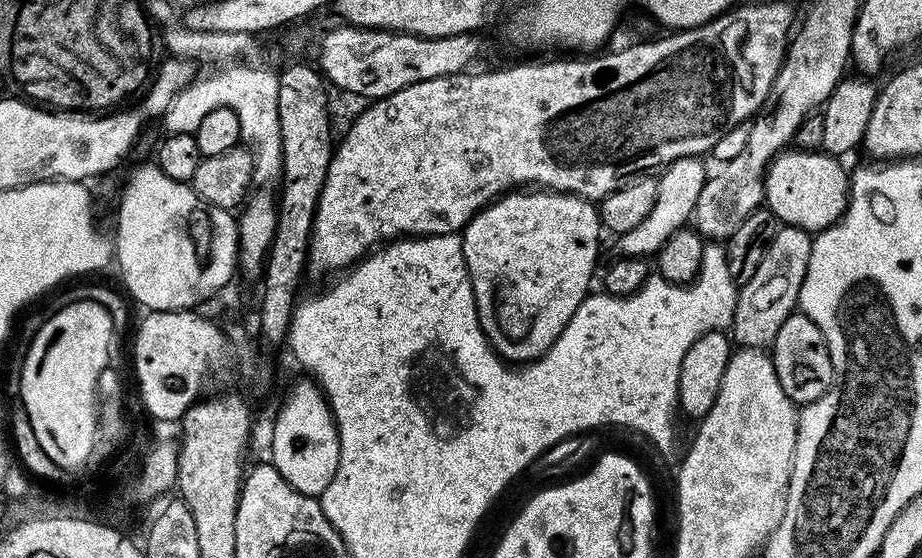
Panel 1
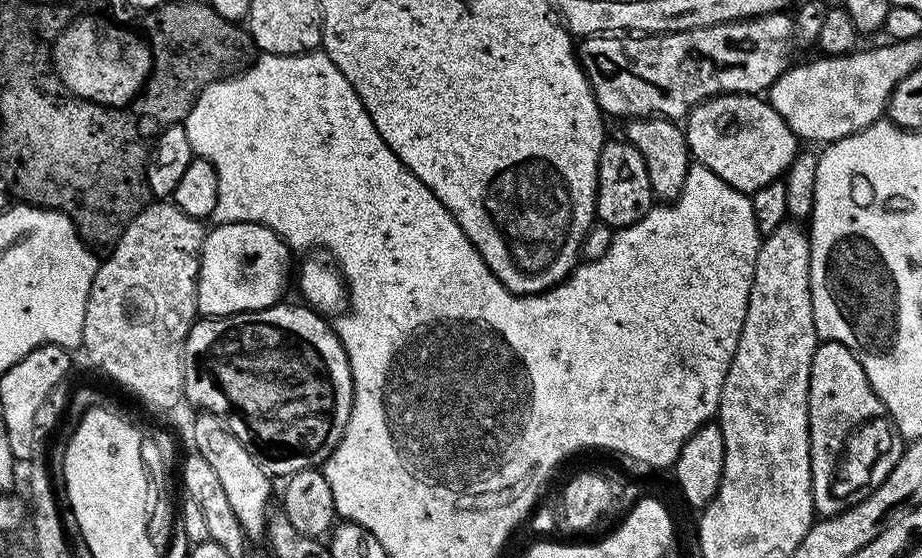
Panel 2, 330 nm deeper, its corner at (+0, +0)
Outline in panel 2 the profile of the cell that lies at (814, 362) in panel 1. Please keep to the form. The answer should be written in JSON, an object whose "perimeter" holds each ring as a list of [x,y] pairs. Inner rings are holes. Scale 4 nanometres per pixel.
{"perimeter":[[[833,340],[817,343],[810,366],[810,390],[808,391],[808,429],[810,430],[810,454],[812,455],[812,502],[821,517],[836,516],[850,506],[862,502],[898,466],[906,447],[905,437],[894,431],[885,419],[884,403],[870,386],[866,370],[849,348]]]}

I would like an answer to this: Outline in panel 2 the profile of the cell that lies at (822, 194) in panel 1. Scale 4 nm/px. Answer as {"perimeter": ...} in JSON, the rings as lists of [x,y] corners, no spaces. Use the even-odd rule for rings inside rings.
{"perimeter":[[[759,95],[713,96],[705,100],[688,113],[686,135],[693,161],[704,164],[718,178],[745,194],[781,179],[798,154],[798,137],[769,101]]]}

